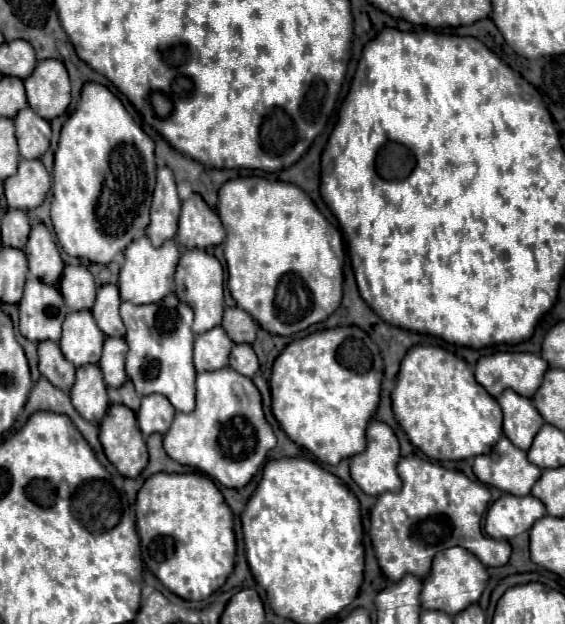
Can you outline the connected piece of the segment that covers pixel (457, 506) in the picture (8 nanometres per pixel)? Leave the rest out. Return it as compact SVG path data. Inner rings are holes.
M416 454L403 457L397 465L397 473L403 479L403 487L399 493L381 493L377 497L377 503L371 509L369 529L379 567L389 581L401 581L407 573L419 579L427 577L435 553L449 549L451 545L471 549L485 567L501 567L509 561L511 545L481 531L481 519L491 503L491 493L485 485L471 481L461 471L445 469Z

